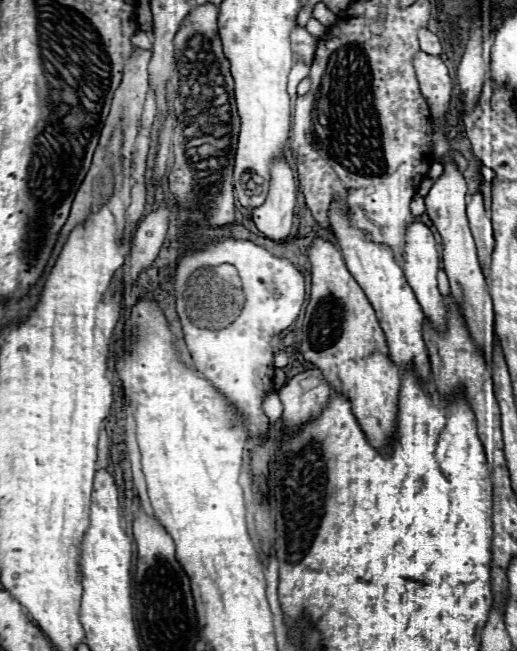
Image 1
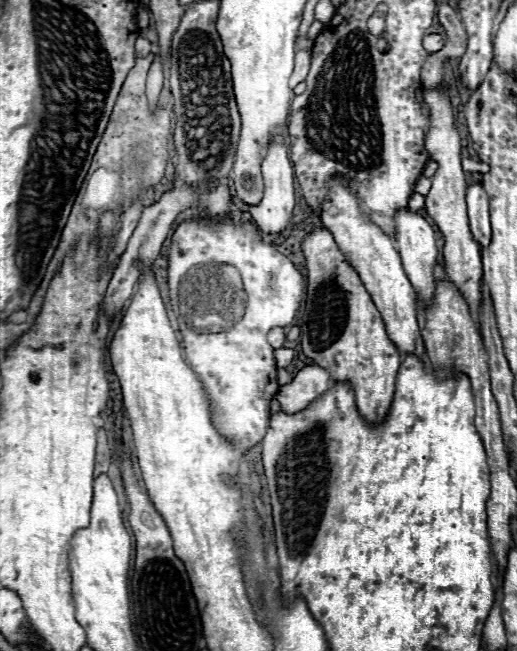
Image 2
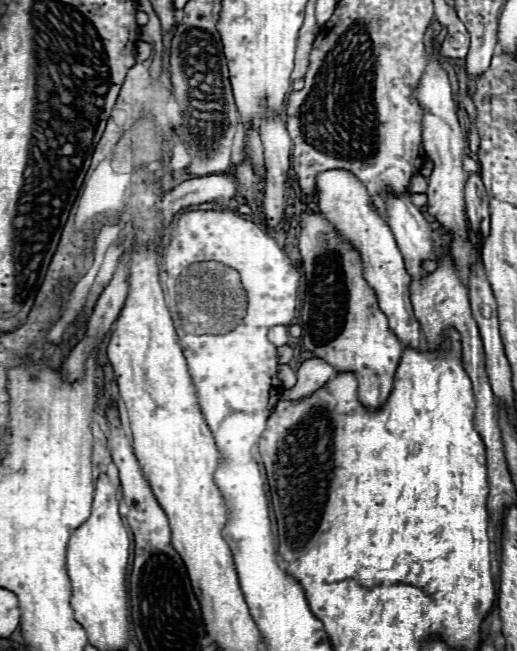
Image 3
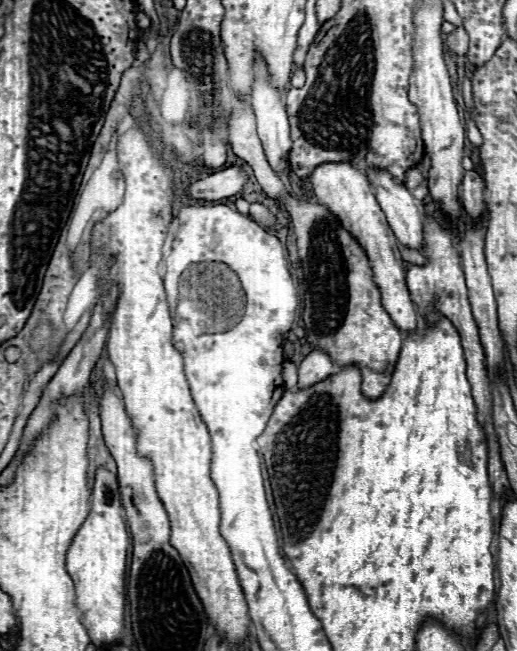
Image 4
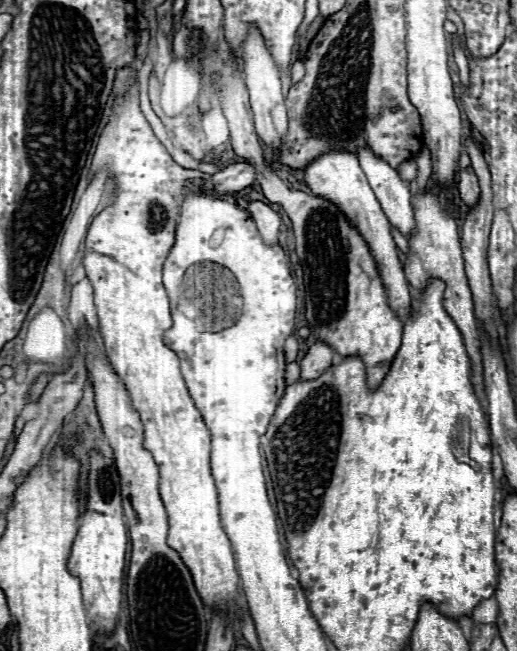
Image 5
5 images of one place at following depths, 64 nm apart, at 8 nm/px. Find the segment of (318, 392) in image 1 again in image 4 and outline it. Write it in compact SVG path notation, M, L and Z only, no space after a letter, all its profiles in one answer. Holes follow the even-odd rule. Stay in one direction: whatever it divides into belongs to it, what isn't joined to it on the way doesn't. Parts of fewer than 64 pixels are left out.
M312 350L298 366L298 388L308 388L334 372L336 368L332 358L322 350Z

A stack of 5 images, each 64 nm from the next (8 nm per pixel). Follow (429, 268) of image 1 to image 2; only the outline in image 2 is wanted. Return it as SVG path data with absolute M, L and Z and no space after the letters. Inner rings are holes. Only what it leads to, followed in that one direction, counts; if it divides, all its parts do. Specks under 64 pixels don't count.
M410 208L398 210L394 220L396 220L396 246L398 246L398 252L402 256L402 264L404 264L406 276L410 278L410 282L412 282L414 290L418 292L418 296L422 300L430 300L434 296L432 294L434 292L432 266L436 264L436 256L438 256L434 230L432 230L432 226L418 212L412 212Z

